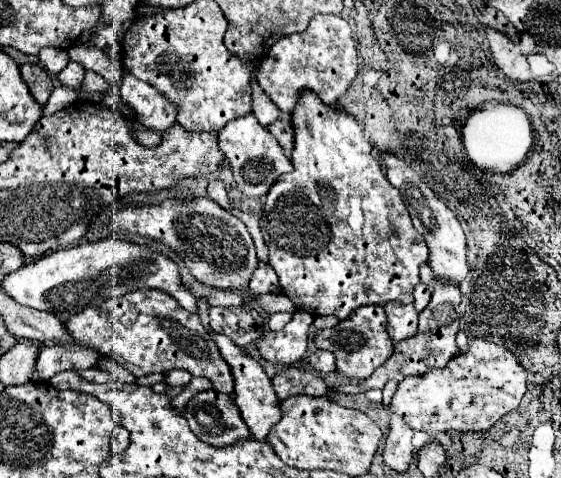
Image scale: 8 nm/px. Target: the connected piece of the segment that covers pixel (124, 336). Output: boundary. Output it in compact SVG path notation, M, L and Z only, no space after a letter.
M140 288L120 298L108 298L98 308L74 314L66 322L66 328L78 344L88 346L102 356L114 358L138 378L152 372L166 374L172 368L186 368L194 376L208 378L214 390L224 394L234 392L232 372L222 360L210 332L200 324L198 316L188 314L170 294L164 294L162 290Z

